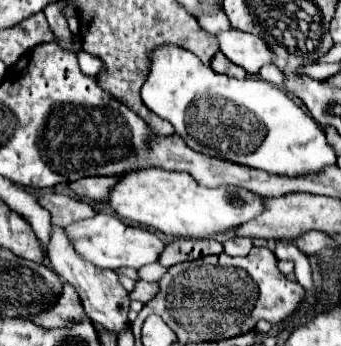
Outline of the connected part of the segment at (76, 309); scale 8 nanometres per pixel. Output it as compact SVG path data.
M63 284L59 300L55 300L55 304L47 308L47 312L39 312L39 316L25 316L25 320L31 320L41 328L63 328L79 320L79 316L83 316L81 300L69 284Z

